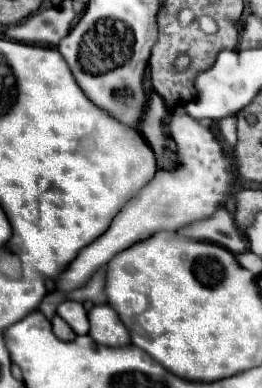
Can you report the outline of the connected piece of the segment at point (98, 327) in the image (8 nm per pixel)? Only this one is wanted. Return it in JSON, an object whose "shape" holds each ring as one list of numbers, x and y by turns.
{"shape":[[101,303,95,305,89,311,89,321,91,321,91,329,89,335,107,347,121,347,121,345,129,345,129,331,125,329,123,321,119,321,117,311,109,305,109,303]]}

